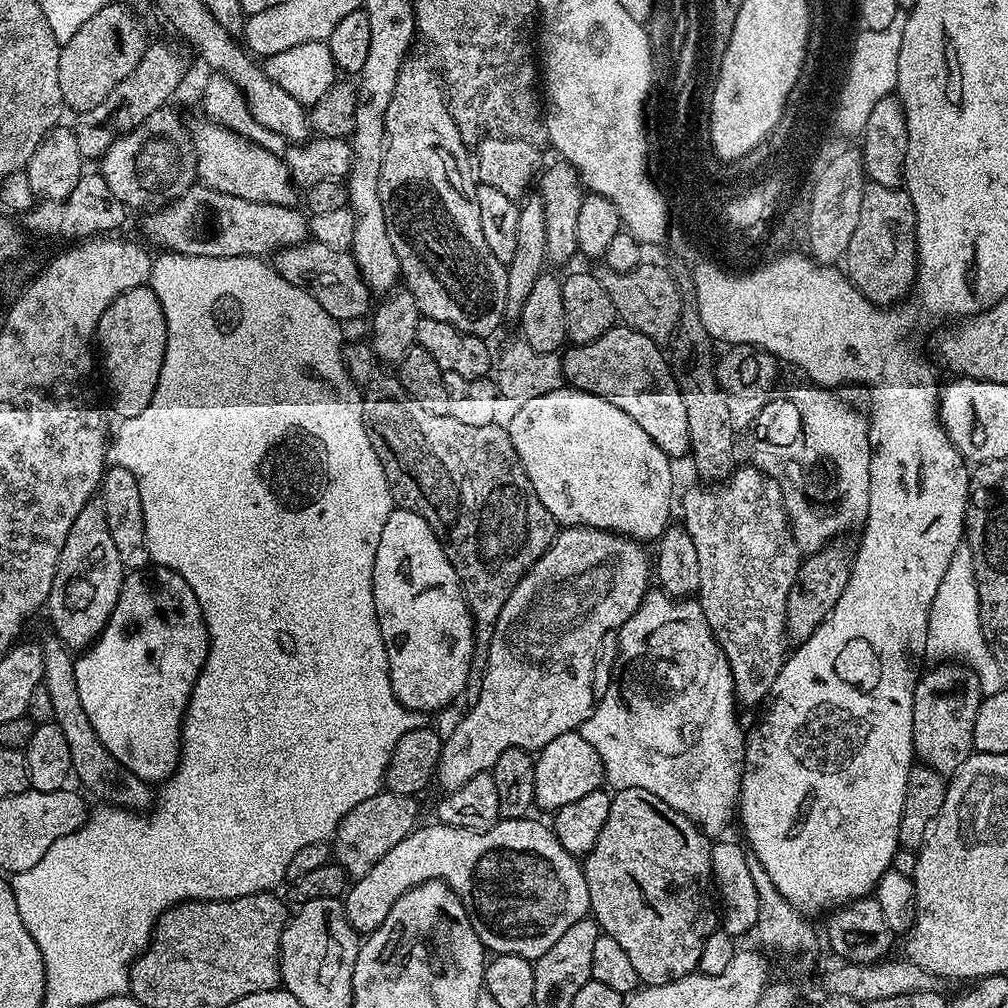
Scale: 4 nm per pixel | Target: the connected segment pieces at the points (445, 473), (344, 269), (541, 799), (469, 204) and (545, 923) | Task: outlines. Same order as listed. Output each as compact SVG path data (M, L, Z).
M349 343L344 350L344 365L360 389L364 425L382 462L393 501L426 518L436 532L450 566L454 566L460 579L468 609L472 611L476 639L481 645L488 645L506 598L535 560L552 545L558 531L556 520L550 510L538 502L538 494L534 494L534 486L530 486L530 478L526 478L526 470L522 470L514 442L510 442L510 434L503 423L466 426L466 422L458 422L453 416L430 414L430 410L418 406L418 402L410 398L395 375L384 373L385 365L376 357L371 343Z
M305 242L289 248L277 248L270 263L278 274L282 274L282 278L286 278L286 282L305 288L316 299L318 306L322 306L322 310L326 310L326 314L330 314L335 320L347 322L369 315L374 296L368 283L362 278L351 251Z
M579 731L558 734L554 742L539 749L535 757L534 798L535 807L545 808L548 814L555 814L562 806L570 806L570 802L578 802L578 798L586 798L586 794L601 791L605 783L602 758L598 758L598 750L580 736Z
M405 59L400 67L384 119L384 157L378 174L378 198L386 218L386 234L390 234L390 246L394 246L400 263L403 287L414 294L420 315L448 322L466 334L488 338L506 320L507 267L490 254L490 246L486 246L486 238L482 238L482 222L478 222L476 184L460 177L460 168L452 157L464 156L467 152L469 155L470 148L448 109L445 85L433 65L432 69L426 61L412 59Z
M501 818L484 832L455 828L439 822L431 822L425 828L417 827L409 836L402 838L402 842L394 846L394 850L382 854L382 858L378 858L378 862L370 866L366 875L359 877L347 889L343 897L346 918L350 918L357 934L373 932L375 928L382 926L382 922L386 922L390 906L394 906L394 902L398 902L398 898L402 898L406 890L431 880L443 880L462 902L474 926L474 934L478 934L489 953L501 956L514 954L534 962L539 956L546 954L546 950L550 950L550 946L554 946L554 942L558 942L558 938L562 938L562 934L566 934L566 930L570 930L574 922L589 915L590 894L581 861L569 854L562 842L558 842L556 833L547 823L539 824L532 819Z

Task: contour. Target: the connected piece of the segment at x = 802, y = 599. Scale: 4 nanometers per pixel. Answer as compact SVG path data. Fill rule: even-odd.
M833 538L823 548L803 557L796 575L794 586L790 586L790 594L786 598L787 635L799 642L810 638L814 630L834 610L838 598L842 598L842 590L846 590L846 582L852 573L853 545L847 544L844 538Z

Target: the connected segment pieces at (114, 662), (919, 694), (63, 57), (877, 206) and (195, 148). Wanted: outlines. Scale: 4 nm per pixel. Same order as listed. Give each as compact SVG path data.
M169 568L129 571L104 633L75 657L74 678L102 746L139 780L163 782L176 771L184 711L207 657L208 627L194 590Z
M940 662L921 675L914 690L912 741L919 763L941 774L951 774L974 749L974 718L982 699L980 679L960 662Z
M105 2L102 10L94 14L70 38L60 50L58 58L58 86L62 86L64 108L73 108L76 114L94 110L134 66L147 50L149 41L144 40L144 32L140 29L140 20L124 4Z
M868 184L868 189L862 194L862 210L858 210L858 226L854 226L854 234L850 237L850 246L846 246L842 264L852 285L872 304L895 306L911 293L916 282L916 215L903 187Z
M207 118L201 121L201 124L190 128L190 139L192 151L196 153L196 180L203 187L234 194L250 202L266 202L286 208L297 203L298 189L279 155L252 144L238 133Z

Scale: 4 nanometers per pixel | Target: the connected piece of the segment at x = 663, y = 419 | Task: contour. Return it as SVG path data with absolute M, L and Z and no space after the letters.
M614 326L606 334L602 334L602 338L569 347L563 353L564 379L579 392L594 394L610 402L610 406L618 406L618 410L630 414L630 418L634 418L634 422L638 422L638 426L642 426L642 430L646 430L646 434L650 434L650 438L654 438L654 442L670 458L687 457L691 442L685 403L682 402L682 394L679 393L669 357L664 352L660 353L660 348L657 341L646 338L646 334L638 330L627 326Z

